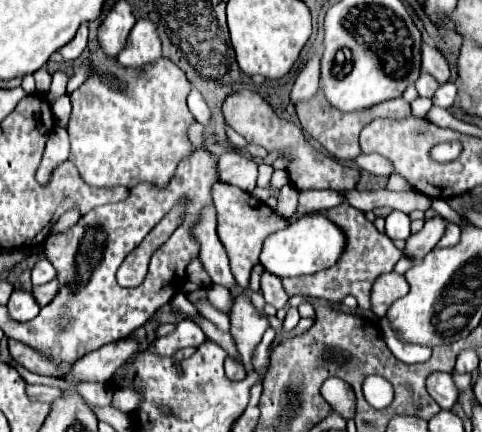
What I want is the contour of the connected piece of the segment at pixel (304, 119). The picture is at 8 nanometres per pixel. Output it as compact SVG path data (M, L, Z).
M319 91L311 101L297 105L297 115L299 115L303 131L309 133L315 141L319 141L333 157L337 157L337 159L355 159L361 153L361 149L359 149L359 133L367 125L367 121L373 121L377 117L407 119L411 115L411 107L403 99L393 99L393 101L385 101L381 105L375 105L373 109L363 109L363 111L353 111L353 113L341 113L341 111L333 109L325 101L323 93Z

